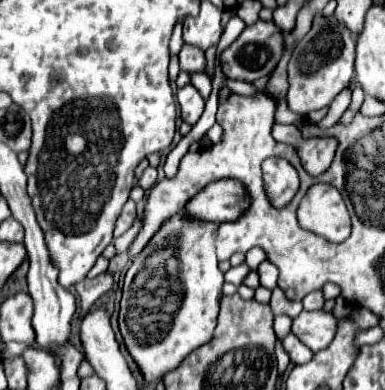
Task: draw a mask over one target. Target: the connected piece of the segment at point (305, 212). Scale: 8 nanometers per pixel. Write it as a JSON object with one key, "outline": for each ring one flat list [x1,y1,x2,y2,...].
{"outline":[[315,183,299,203,299,225,331,243,343,243,351,233,349,211,341,193,329,183]]}

